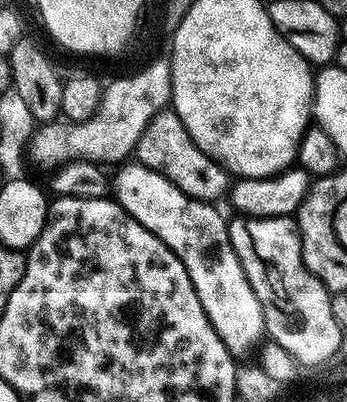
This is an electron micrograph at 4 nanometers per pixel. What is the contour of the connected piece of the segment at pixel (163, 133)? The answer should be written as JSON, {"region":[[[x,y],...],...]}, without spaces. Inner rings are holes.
{"region":[[[171,109],[159,111],[157,115],[146,125],[144,132],[136,142],[134,159],[137,164],[149,167],[155,173],[160,173],[172,182],[188,198],[197,199],[200,202],[215,204],[218,200],[229,192],[230,176],[228,170],[222,165],[218,165],[186,133],[186,125],[176,116],[176,112]]]}

